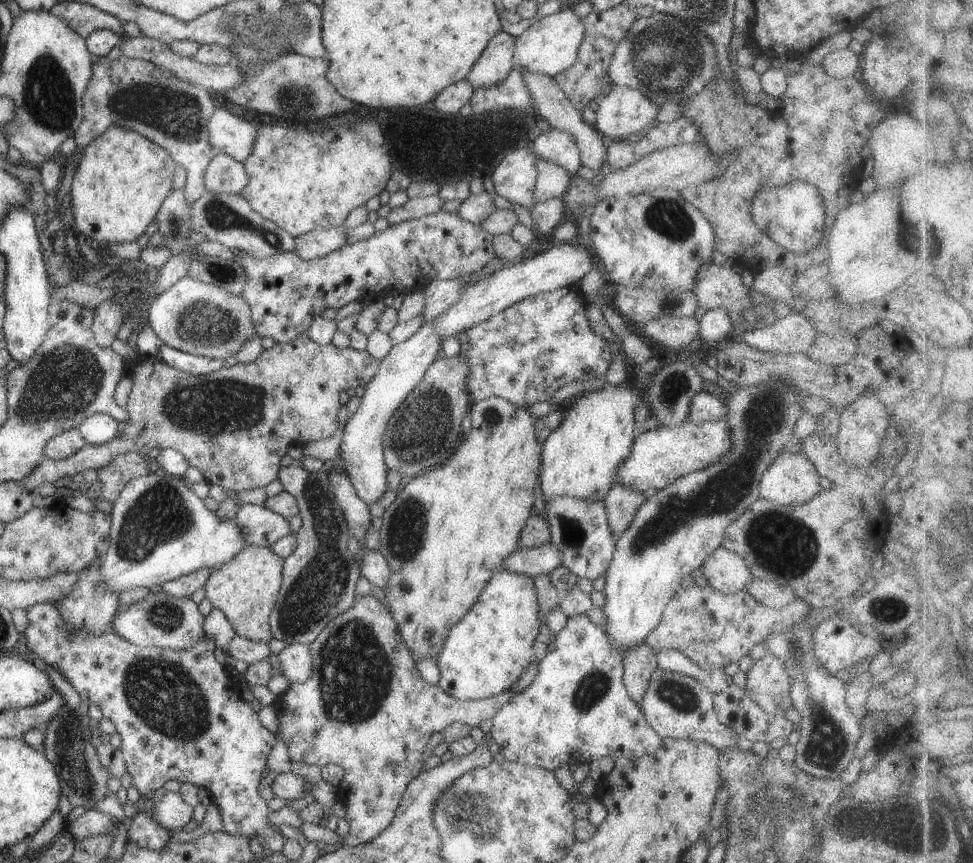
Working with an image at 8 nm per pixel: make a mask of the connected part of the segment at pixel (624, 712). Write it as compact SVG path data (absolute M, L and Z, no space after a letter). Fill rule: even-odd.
M584 615L570 617L568 623L563 627L563 630L556 636L556 646L552 652L548 652L540 662L538 662L538 674L532 684L527 688L524 688L521 692L517 692L494 714L493 725L491 728L492 738L496 742L504 742L502 746L502 756L506 761L518 762L520 764L528 764L528 766L538 766L546 770L554 771L558 766L562 764L572 765L573 763L590 763L600 756L608 756L612 760L616 760L618 757L636 758L640 756L648 756L652 752L656 752L657 748L660 748L663 738L648 724L646 717L642 714L638 704L630 698L628 691L626 690L626 684L623 680L624 664L622 658L622 652L620 648L611 642L606 635L604 626L593 624L589 618Z

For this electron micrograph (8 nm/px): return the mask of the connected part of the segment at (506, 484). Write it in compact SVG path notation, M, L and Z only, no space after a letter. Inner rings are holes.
M490 396L480 401L472 401L468 414L472 417L472 426L468 430L466 438L460 440L456 452L446 462L434 466L417 477L410 479L406 486L402 487L382 516L382 529L379 531L381 546L379 552L386 558L391 571L391 581L384 588L387 601L390 606L391 616L398 622L402 639L406 642L408 650L416 656L416 662L424 656L430 656L438 660L442 654L442 646L448 637L450 630L468 613L468 610L476 603L478 596L482 593L486 582L498 571L502 570L502 562L510 553L519 547L521 529L524 528L528 518L531 516L535 502L534 494L543 456L544 444L538 441L535 434L536 418L528 409L522 409L513 405L508 400L496 396Z

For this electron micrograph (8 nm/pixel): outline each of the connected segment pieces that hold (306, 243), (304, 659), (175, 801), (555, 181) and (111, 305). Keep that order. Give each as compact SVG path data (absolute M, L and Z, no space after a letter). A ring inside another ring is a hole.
M343 225L330 229L319 227L296 237L295 242L297 255L302 259L316 259L343 248L347 244L347 229Z
M294 643L287 645L279 654L280 666L290 682L304 682L310 678L313 668L310 644Z
M161 792L152 817L164 830L180 831L193 820L194 808L182 800L179 792Z
M537 157L537 180L533 191L533 204L539 205L553 197L562 197L572 176L562 168Z
M113 298L102 302L95 310L91 329L98 347L112 347L113 342L117 340L121 325L123 323L119 303Z

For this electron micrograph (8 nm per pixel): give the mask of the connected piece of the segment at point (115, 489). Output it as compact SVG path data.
M134 452L118 454L97 471L97 480L92 483L86 497L113 504L128 482L149 474L149 464L144 456Z

